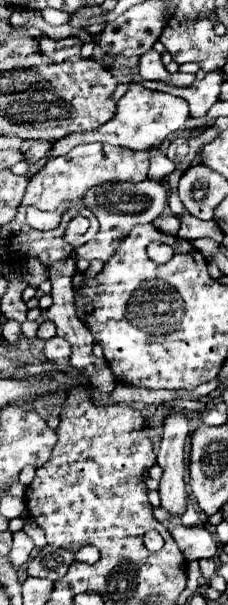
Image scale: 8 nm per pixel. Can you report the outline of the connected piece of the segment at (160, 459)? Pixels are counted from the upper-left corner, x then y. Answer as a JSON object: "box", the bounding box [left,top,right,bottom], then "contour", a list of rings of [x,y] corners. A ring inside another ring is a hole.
{"box":[157,412,189,516],"contour":[[[171,412],[163,422],[163,440],[157,454],[157,464],[163,468],[159,480],[161,506],[173,514],[183,516],[187,510],[187,490],[185,490],[185,464],[183,464],[183,444],[187,440],[189,418],[181,412]]]}

